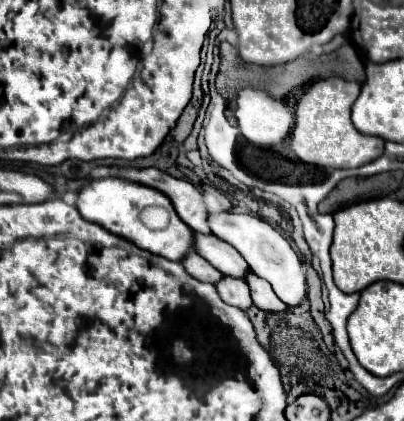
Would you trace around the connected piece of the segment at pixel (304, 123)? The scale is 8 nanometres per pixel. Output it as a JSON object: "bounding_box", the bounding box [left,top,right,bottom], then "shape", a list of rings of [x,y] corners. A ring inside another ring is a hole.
{"bounding_box":[289,77,385,169],"shape":[[[341,77],[315,81],[307,89],[307,93],[297,103],[295,123],[289,135],[291,149],[303,163],[333,169],[353,169],[383,155],[385,141],[379,137],[359,133],[351,123],[351,107],[359,97],[359,91],[361,91],[359,83],[345,81]]]}

